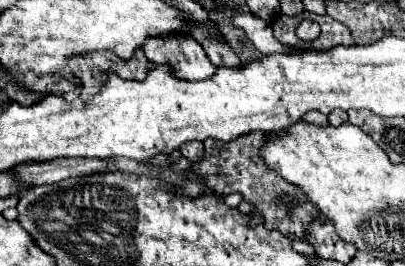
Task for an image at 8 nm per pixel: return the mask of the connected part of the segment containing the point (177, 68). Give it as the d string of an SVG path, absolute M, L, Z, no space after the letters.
M176 32L176 36L152 36L144 42L142 50L150 62L168 64L174 76L184 80L204 80L216 70L204 48L188 34L180 36Z

